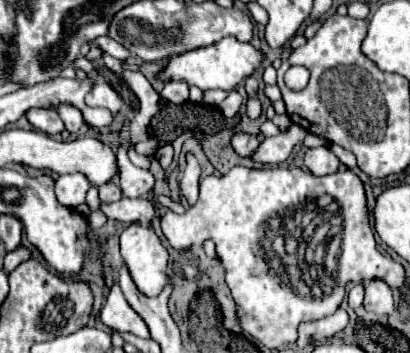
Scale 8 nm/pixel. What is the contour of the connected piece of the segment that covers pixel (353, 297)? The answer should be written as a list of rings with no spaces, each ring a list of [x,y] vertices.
[[[357,284],[357,286],[353,286],[353,288],[349,290],[347,302],[349,302],[349,308],[353,308],[353,310],[363,304],[363,286],[361,286],[361,284]]]

